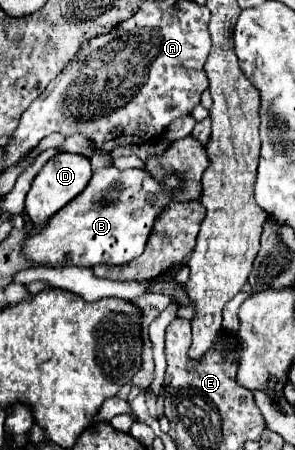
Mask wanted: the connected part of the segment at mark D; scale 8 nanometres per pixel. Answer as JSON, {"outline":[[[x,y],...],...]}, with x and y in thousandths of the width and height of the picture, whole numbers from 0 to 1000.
{"outline":[[[193,340],[180,353],[166,353],[146,376],[125,384],[125,393],[105,407],[105,420],[85,442],[85,482],[92,491],[119,496],[125,504],[153,504],[159,491],[207,464],[220,460],[247,438],[261,438],[302,407],[315,380],[308,362],[281,344],[247,344],[247,340]]]}

